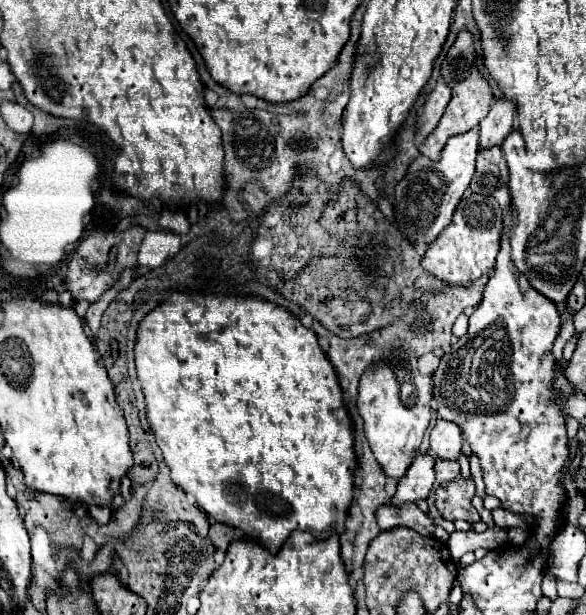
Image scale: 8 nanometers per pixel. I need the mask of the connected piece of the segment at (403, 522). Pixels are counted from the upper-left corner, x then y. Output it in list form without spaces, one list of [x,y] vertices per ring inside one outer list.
[[[381,504],[375,512],[381,530],[391,530],[397,526],[407,526],[417,530],[421,536],[433,536],[435,522],[417,508],[417,504]]]

